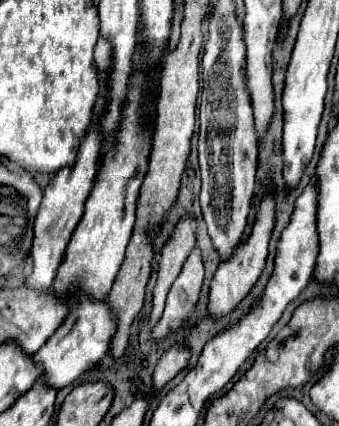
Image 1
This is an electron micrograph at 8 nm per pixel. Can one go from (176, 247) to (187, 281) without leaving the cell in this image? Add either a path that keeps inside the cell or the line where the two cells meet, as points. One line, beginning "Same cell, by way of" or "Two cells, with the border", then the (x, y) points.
Two cells, with the border (152, 327), (162, 317), (167, 295), (175, 279), (183, 270), (185, 261), (193, 252), (193, 249), (196, 248)

